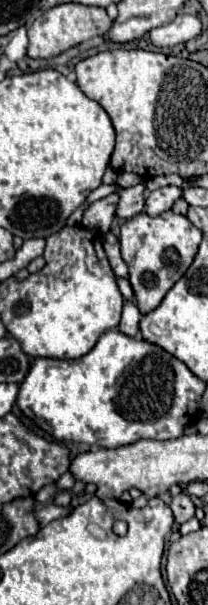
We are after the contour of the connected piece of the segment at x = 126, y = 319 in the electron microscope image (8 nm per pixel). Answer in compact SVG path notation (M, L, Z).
M126 302L118 330L124 332L126 336L138 336L140 334L140 318L142 318L142 314L140 314L138 306L134 302Z

